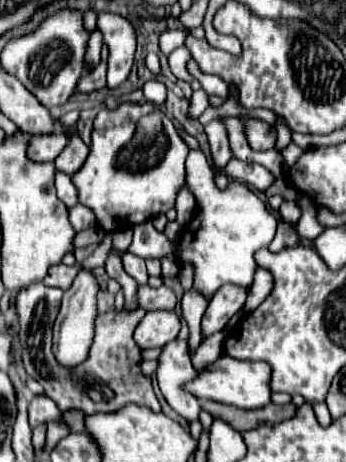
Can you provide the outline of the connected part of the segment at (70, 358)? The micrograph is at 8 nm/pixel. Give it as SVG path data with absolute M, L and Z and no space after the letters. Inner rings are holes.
M81 267L71 289L67 289L63 295L63 303L61 303L61 309L53 327L53 353L59 359L59 363L65 367L73 367L85 361L89 353L89 347L93 341L93 321L97 317L97 307L95 307L97 291L99 291L99 283L97 283L95 273L91 269Z

